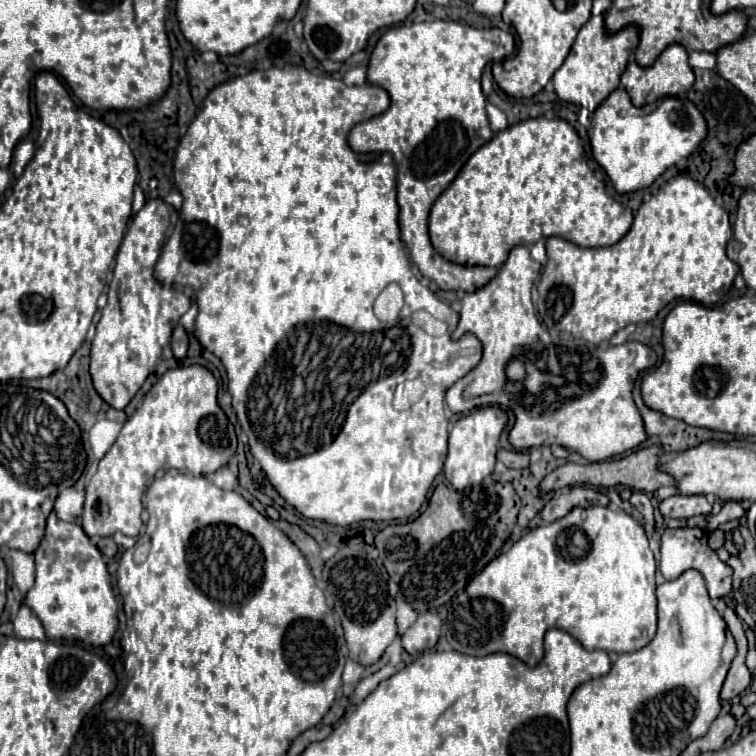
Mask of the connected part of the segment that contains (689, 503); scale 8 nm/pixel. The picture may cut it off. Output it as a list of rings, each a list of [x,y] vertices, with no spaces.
[[[704,494],[696,496],[670,496],[660,502],[660,512],[664,518],[678,518],[678,520],[688,520],[690,516],[696,514],[710,514],[712,504]]]

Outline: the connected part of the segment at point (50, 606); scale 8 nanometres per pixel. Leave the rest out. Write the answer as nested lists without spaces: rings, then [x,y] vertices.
[[[50,514],[46,534],[34,552],[36,582],[26,594],[26,606],[40,618],[50,640],[80,640],[104,646],[118,628],[118,602],[100,550],[90,542],[80,524],[64,522]]]

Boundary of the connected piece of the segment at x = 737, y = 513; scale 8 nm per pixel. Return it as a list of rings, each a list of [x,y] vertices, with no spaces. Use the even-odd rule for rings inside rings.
[[[734,500],[724,502],[722,504],[722,510],[708,520],[708,530],[714,530],[718,524],[728,522],[728,520],[738,520],[742,516],[744,516],[744,508],[740,506],[740,502],[734,502]]]

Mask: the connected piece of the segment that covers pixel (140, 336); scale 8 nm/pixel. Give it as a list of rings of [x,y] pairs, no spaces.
[[[156,198],[148,200],[134,216],[116,254],[108,304],[96,324],[96,336],[90,348],[90,374],[98,394],[116,410],[126,408],[142,388],[144,380],[160,360],[162,348],[170,342],[174,326],[192,304],[188,294],[164,286],[154,278],[154,264],[164,246],[170,214],[172,206]]]

